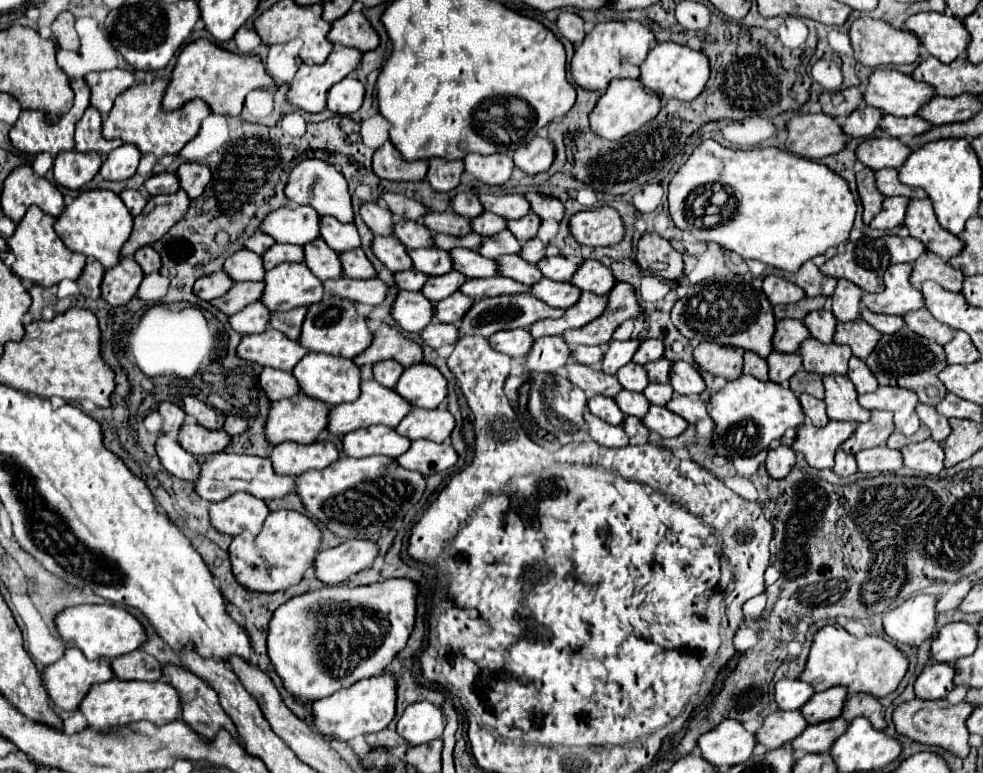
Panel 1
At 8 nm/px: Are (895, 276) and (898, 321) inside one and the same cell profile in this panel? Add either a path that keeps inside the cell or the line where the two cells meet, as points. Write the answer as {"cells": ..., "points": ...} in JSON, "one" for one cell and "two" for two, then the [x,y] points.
{"cells":"two","points":[[866,307],[869,311],[874,311],[878,314],[903,316]]}

